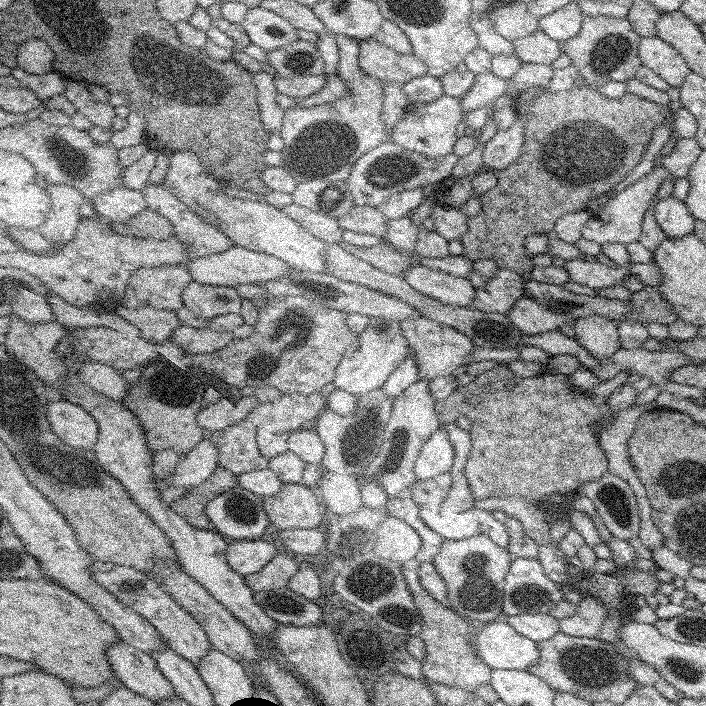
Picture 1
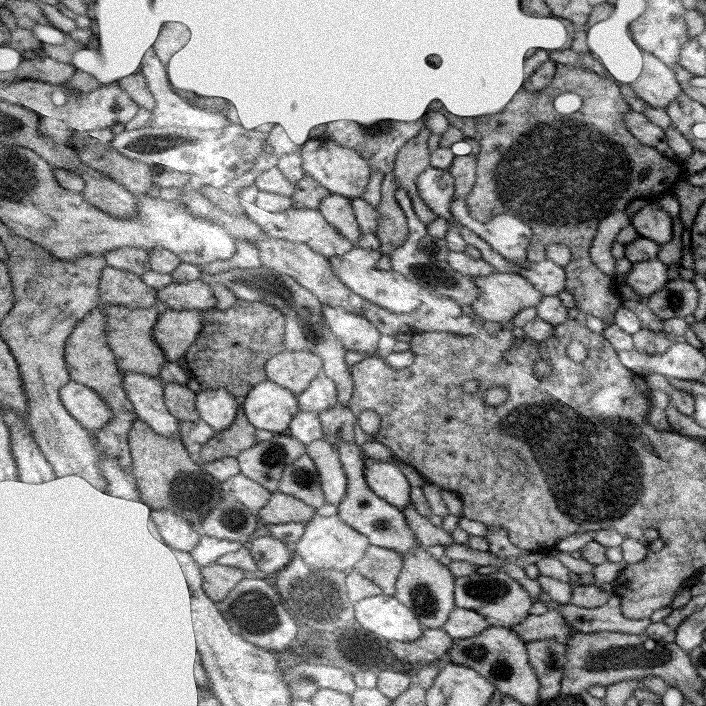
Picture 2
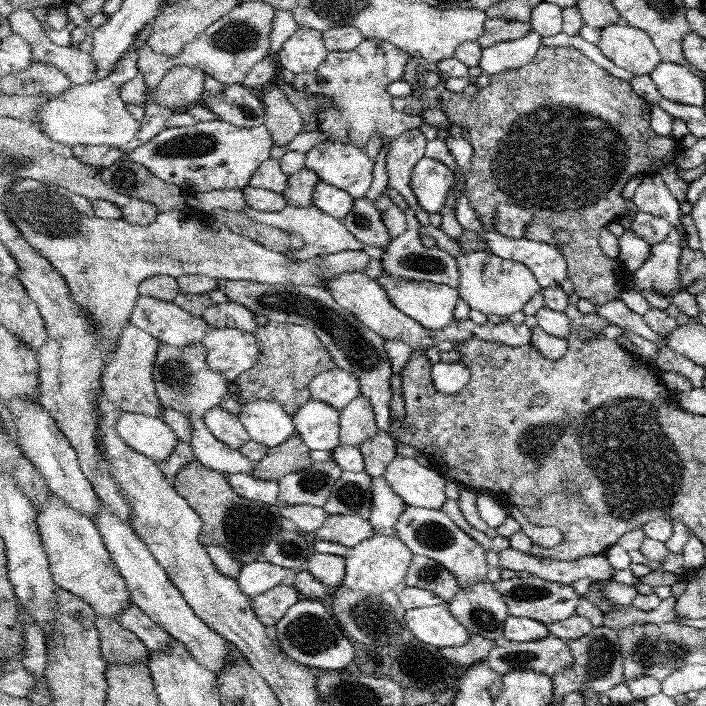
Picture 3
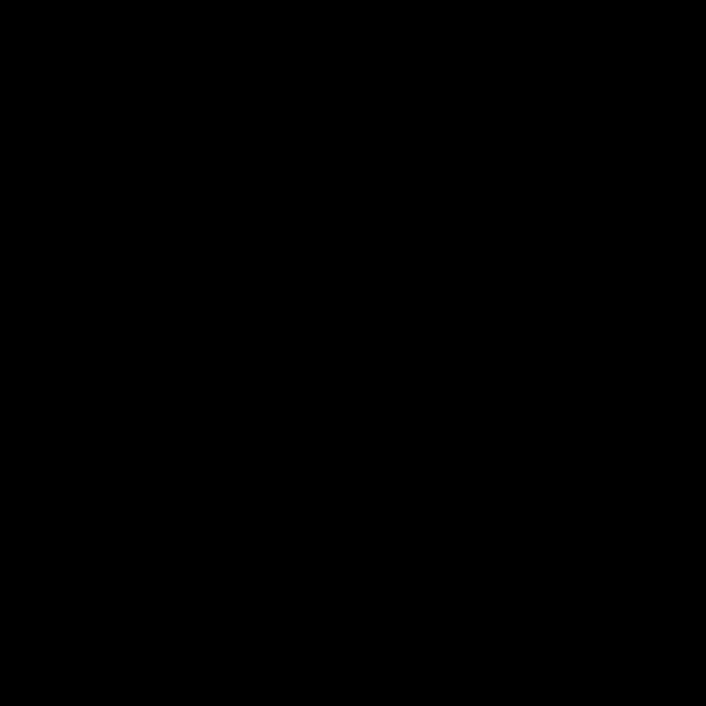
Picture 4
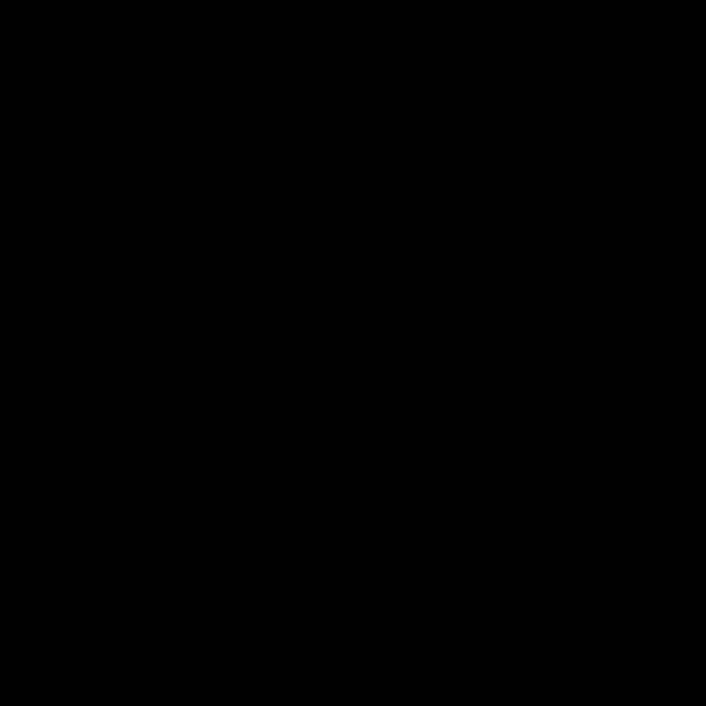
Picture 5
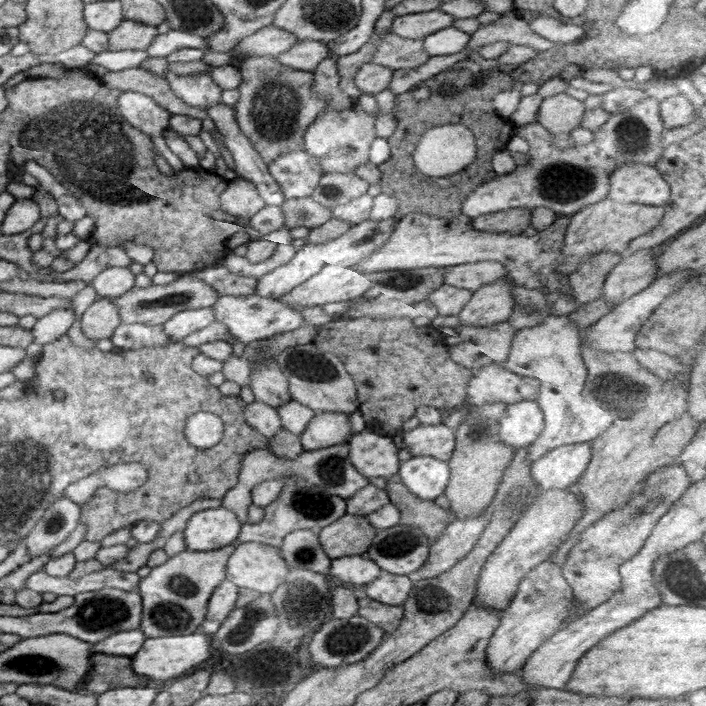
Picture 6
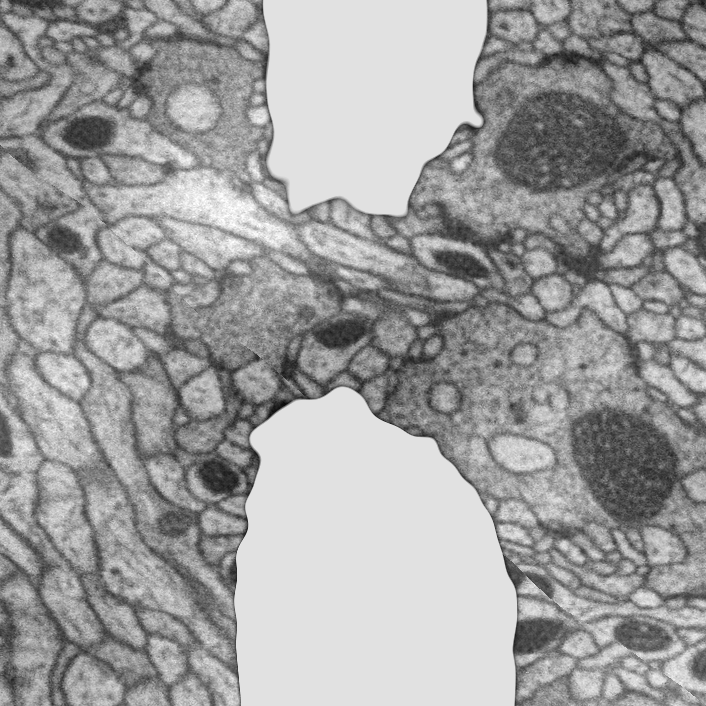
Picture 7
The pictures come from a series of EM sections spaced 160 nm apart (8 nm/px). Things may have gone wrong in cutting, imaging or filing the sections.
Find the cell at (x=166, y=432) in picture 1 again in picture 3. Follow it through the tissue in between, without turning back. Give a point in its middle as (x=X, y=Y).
(x=242, y=527)

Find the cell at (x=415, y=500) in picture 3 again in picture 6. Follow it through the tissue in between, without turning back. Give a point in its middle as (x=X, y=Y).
(x=214, y=528)

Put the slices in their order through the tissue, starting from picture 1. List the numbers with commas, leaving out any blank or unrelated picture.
1, 6, 7, 2, 3

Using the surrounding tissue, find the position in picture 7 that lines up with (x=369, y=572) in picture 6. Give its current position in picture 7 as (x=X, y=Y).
(x=239, y=503)

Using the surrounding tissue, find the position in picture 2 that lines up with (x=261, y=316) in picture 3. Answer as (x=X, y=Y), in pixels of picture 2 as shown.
(x=223, y=295)

